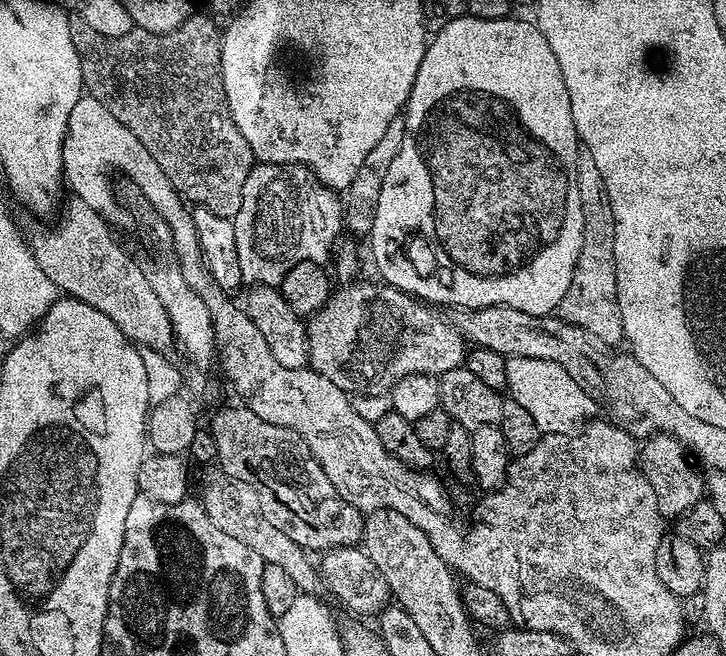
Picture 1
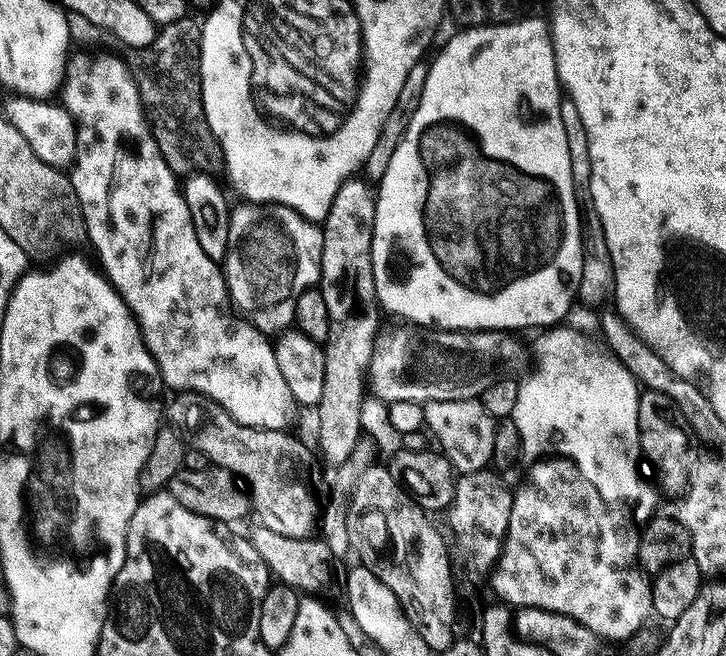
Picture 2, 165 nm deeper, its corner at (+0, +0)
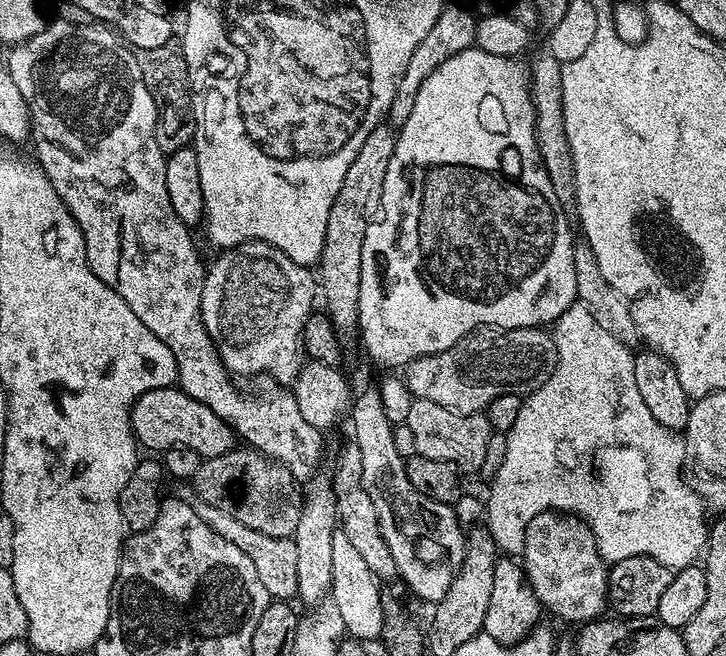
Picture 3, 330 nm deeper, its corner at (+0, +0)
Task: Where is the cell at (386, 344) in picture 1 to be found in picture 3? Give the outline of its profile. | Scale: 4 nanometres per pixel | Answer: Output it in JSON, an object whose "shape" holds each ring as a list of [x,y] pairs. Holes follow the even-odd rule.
{"shape":[[[481,326],[475,332],[465,334],[457,344],[450,346],[450,350],[442,350],[438,354],[412,360],[403,369],[402,379],[408,385],[408,389],[414,393],[415,399],[440,402],[446,406],[446,410],[454,410],[454,414],[474,416],[483,413],[496,398],[501,398],[503,395],[523,398],[538,390],[554,374],[558,361],[560,356],[556,352],[551,335],[543,327]]]}

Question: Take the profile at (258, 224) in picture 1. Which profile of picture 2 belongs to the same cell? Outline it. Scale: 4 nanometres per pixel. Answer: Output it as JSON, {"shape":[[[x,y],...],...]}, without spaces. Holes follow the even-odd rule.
{"shape":[[[240,202],[231,209],[230,238],[222,261],[224,285],[228,288],[229,301],[235,311],[249,320],[259,332],[274,334],[289,327],[296,319],[296,299],[307,288],[320,283],[322,262],[322,228],[319,223],[282,204]]]}

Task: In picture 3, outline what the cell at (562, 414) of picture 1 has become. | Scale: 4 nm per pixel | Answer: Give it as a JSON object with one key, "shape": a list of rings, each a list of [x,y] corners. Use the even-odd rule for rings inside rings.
{"shape":[[[567,315],[560,316],[555,320],[555,327],[551,329],[550,335],[556,347],[556,352],[560,356],[560,361],[556,364],[554,374],[542,387],[523,397],[523,404],[518,413],[518,419],[516,419],[511,431],[506,434],[508,438],[506,442],[506,462],[502,462],[502,470],[498,470],[495,480],[491,481],[490,484],[492,497],[488,500],[488,521],[486,521],[486,527],[492,533],[492,540],[495,541],[497,549],[501,553],[523,553],[526,532],[530,522],[534,522],[534,518],[541,516],[543,512],[555,510],[560,514],[575,514],[587,524],[588,529],[594,534],[596,545],[600,547],[600,557],[605,562],[615,562],[622,558],[634,558],[635,556],[649,556],[658,562],[662,562],[662,566],[673,570],[693,567],[701,559],[702,553],[705,551],[710,524],[709,521],[704,521],[704,512],[706,513],[704,501],[690,487],[684,475],[683,439],[673,429],[662,426],[662,422],[658,422],[654,418],[654,414],[650,414],[649,408],[646,407],[646,402],[642,402],[642,394],[638,394],[638,385],[634,383],[633,349],[618,341],[611,334],[599,336],[600,360],[592,360],[592,356],[588,356],[588,352],[584,352],[584,348],[592,348],[592,352],[596,352],[596,344],[594,342],[593,344],[582,342],[581,323],[567,328],[568,323],[570,323],[570,320]],[[596,364],[600,364],[600,372],[592,372],[592,368],[596,368]],[[592,376],[600,376],[600,388],[592,388]],[[588,392],[600,392],[600,445],[596,448],[588,448],[588,436],[596,436],[596,432],[588,432],[588,408],[592,408],[592,404],[588,404]]]}

